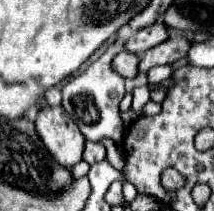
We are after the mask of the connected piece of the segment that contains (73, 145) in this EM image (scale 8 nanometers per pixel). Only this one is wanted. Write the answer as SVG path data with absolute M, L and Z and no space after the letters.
M63 106L41 108L35 120L35 130L51 156L61 166L71 168L81 162L85 138L75 126L73 118L63 110Z

